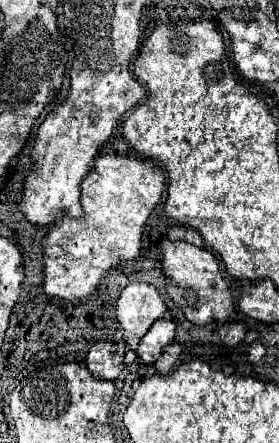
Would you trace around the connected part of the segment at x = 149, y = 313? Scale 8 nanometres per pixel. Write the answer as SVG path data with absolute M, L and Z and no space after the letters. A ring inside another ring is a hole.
M130 283L116 301L116 315L124 329L124 341L130 349L136 349L138 341L146 335L154 321L166 315L166 305L160 299L154 285Z

